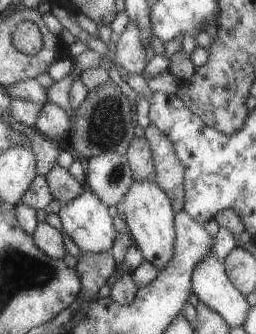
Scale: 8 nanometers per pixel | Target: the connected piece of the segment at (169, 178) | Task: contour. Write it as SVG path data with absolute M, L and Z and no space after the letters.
M154 124L144 128L143 138L150 146L151 156L155 167L154 183L169 196L173 212L183 209L184 190L184 167L177 158L173 143Z

